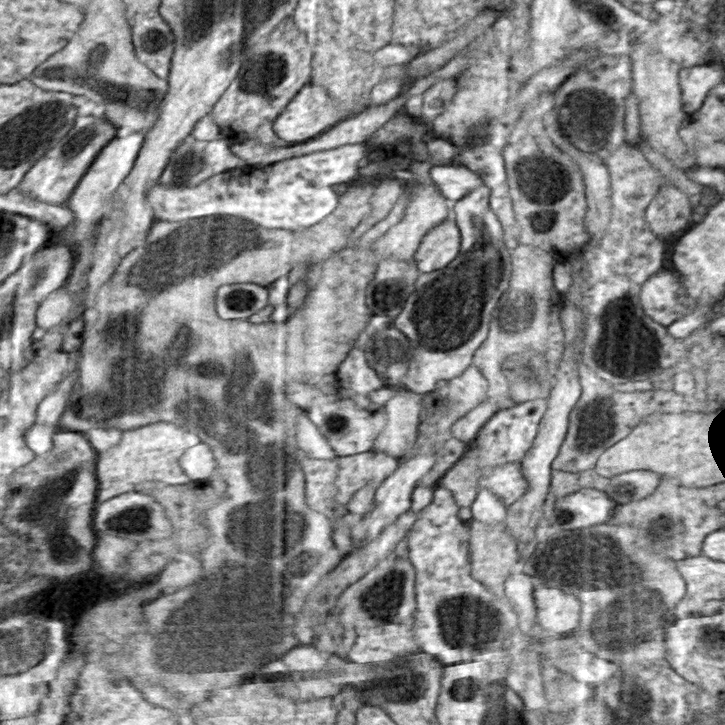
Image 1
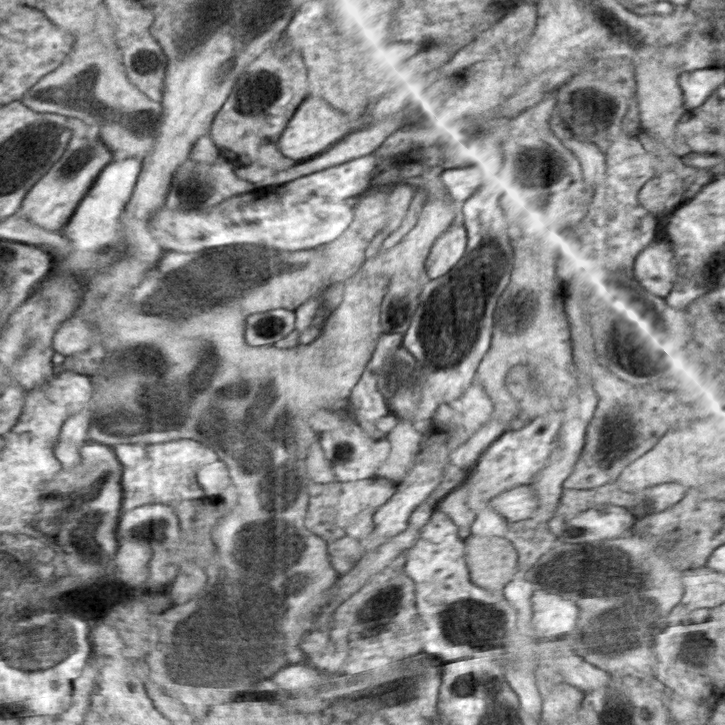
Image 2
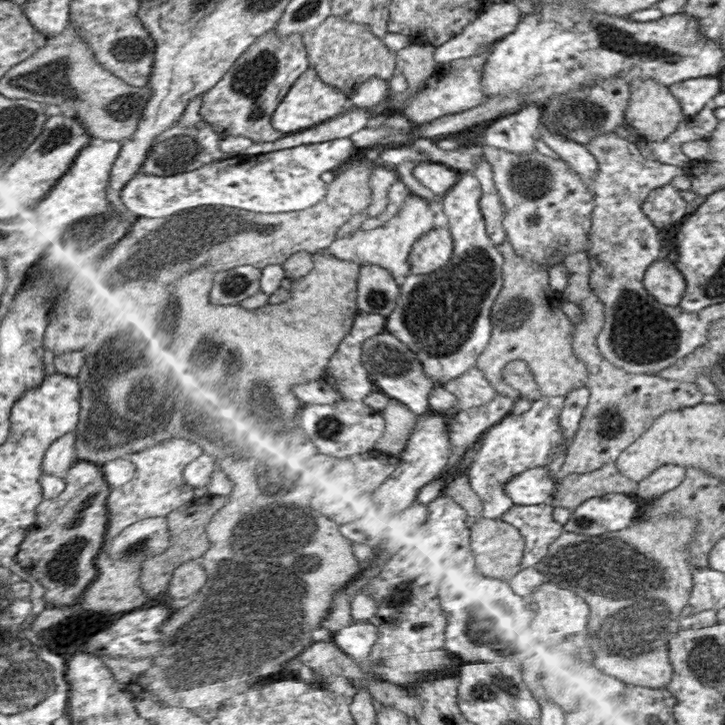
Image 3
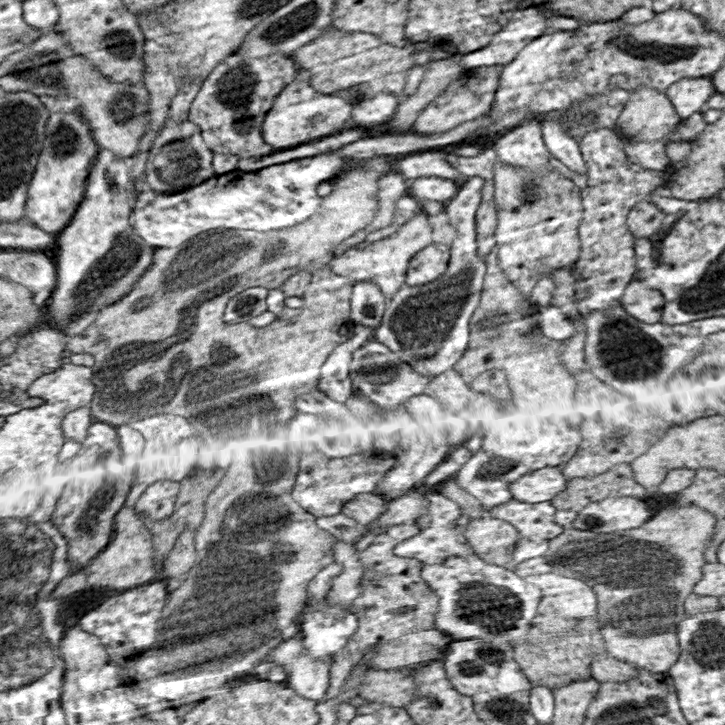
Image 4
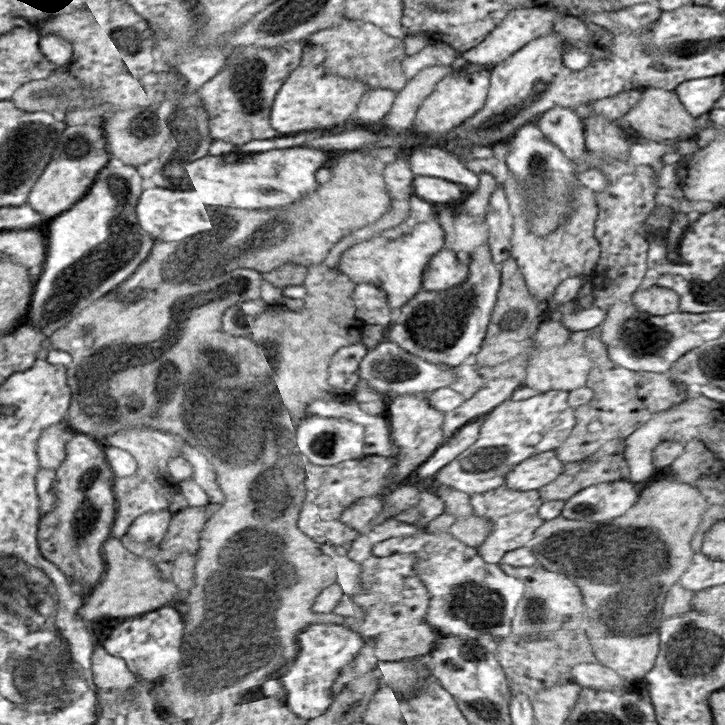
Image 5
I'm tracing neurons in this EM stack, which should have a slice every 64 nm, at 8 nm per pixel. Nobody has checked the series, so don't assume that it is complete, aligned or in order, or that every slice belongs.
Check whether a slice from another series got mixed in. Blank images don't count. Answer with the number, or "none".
none

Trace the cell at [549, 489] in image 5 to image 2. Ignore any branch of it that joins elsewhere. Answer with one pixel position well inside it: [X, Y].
[572, 503]

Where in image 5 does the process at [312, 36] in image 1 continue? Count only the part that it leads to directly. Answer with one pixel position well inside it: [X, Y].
[358, 49]

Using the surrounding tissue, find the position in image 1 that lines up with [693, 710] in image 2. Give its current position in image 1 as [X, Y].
[712, 703]

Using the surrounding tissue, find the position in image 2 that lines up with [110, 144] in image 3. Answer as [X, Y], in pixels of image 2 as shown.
[131, 165]

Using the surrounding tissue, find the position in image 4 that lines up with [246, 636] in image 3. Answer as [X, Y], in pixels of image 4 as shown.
[219, 632]

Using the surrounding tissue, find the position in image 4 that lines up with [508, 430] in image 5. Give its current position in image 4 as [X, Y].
[517, 439]

